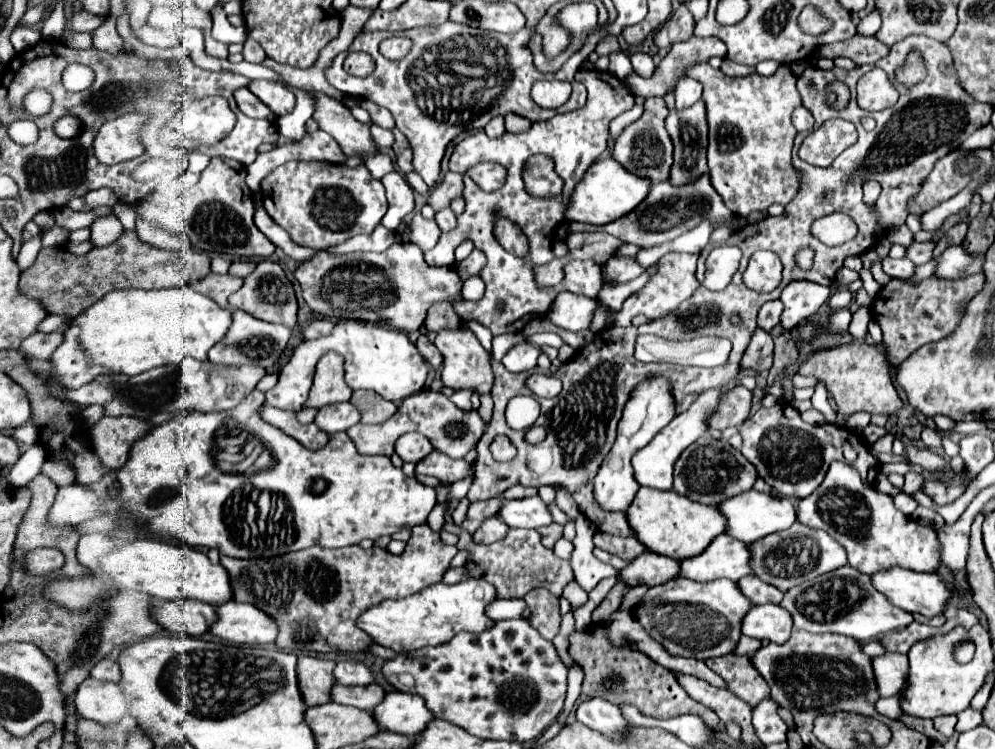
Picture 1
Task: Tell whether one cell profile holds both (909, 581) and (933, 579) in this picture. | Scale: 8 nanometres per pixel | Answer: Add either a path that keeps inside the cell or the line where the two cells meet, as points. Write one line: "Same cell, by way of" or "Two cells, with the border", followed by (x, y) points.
Same cell, by way of (921, 578)

